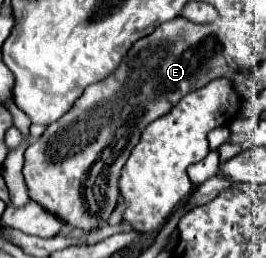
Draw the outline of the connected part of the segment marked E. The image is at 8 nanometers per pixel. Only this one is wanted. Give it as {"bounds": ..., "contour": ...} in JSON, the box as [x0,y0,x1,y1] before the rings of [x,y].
{"bounds":[22,17,238,231],"contour":[[[178,17],[158,25],[154,33],[138,39],[130,47],[120,67],[106,81],[86,87],[86,91],[74,103],[74,107],[64,117],[48,125],[44,135],[26,149],[22,175],[30,199],[46,207],[50,213],[58,215],[70,227],[90,231],[106,223],[120,197],[118,191],[120,171],[126,159],[130,157],[130,151],[138,145],[142,131],[154,119],[166,115],[190,91],[200,89],[212,79],[226,77],[234,71],[238,71],[238,65],[232,57],[232,49],[228,47],[226,37],[220,33],[216,23],[192,23],[190,19]]]}

